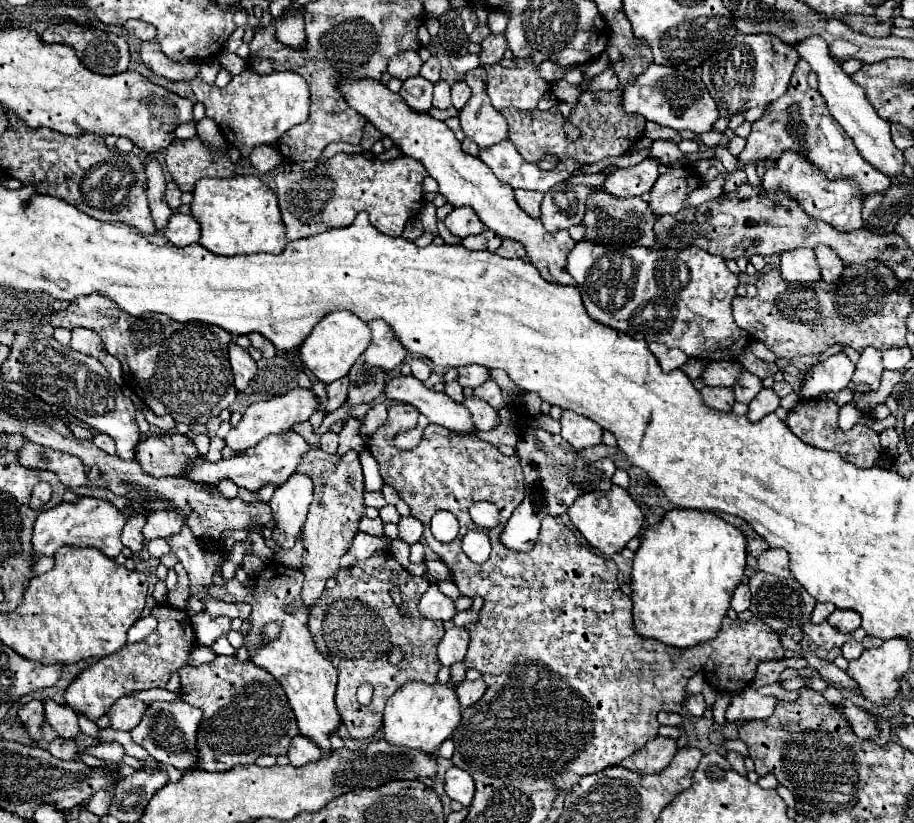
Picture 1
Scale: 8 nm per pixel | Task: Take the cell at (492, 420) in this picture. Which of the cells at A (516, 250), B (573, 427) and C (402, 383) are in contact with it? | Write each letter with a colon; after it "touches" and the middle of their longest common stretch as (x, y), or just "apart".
A: apart
B: apart
C: touches (470, 414)

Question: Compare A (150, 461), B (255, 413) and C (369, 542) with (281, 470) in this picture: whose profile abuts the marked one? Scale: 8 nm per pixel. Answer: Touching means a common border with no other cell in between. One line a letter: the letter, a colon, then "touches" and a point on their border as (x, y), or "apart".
A: touches (189, 463)
B: touches (263, 438)
C: apart

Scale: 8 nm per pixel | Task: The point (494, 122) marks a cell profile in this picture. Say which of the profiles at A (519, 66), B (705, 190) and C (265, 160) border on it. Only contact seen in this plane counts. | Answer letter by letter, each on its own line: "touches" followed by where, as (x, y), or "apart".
A: touches (487, 92)
B: apart
C: apart

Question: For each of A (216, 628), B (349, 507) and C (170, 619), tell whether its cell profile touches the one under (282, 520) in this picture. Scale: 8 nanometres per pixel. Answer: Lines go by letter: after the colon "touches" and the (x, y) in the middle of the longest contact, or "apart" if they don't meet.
A: apart
B: touches (312, 499)
C: apart

